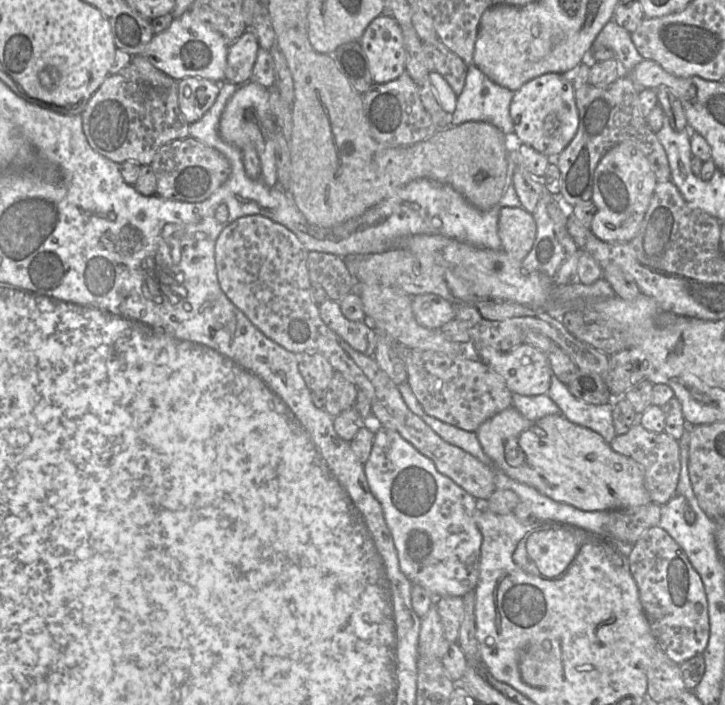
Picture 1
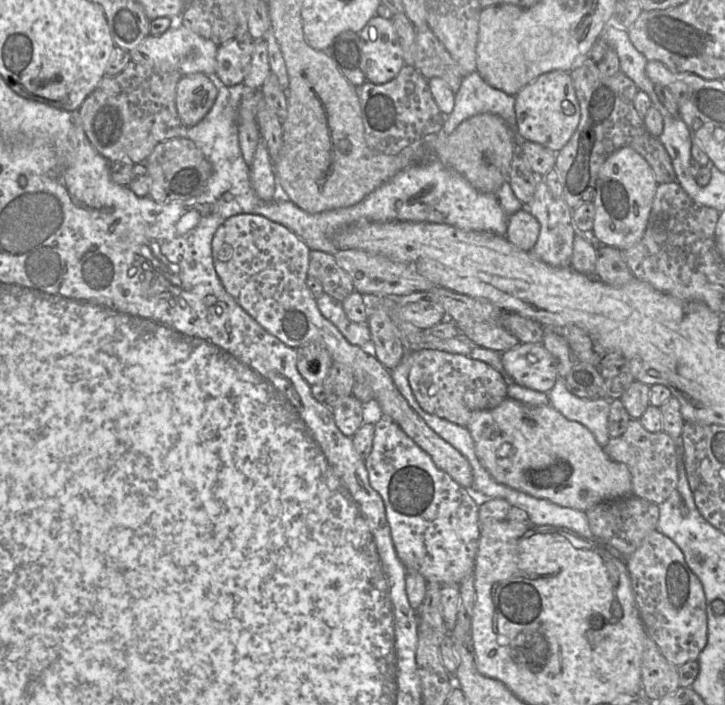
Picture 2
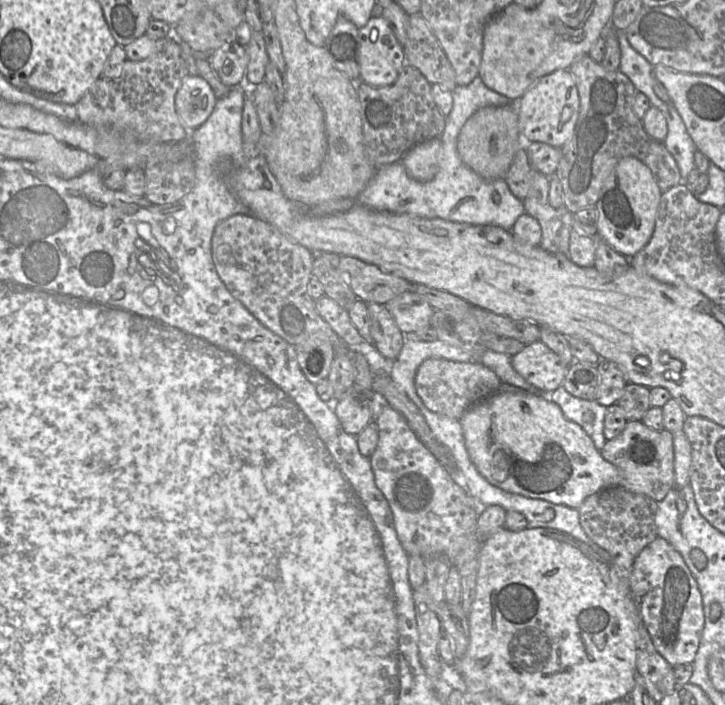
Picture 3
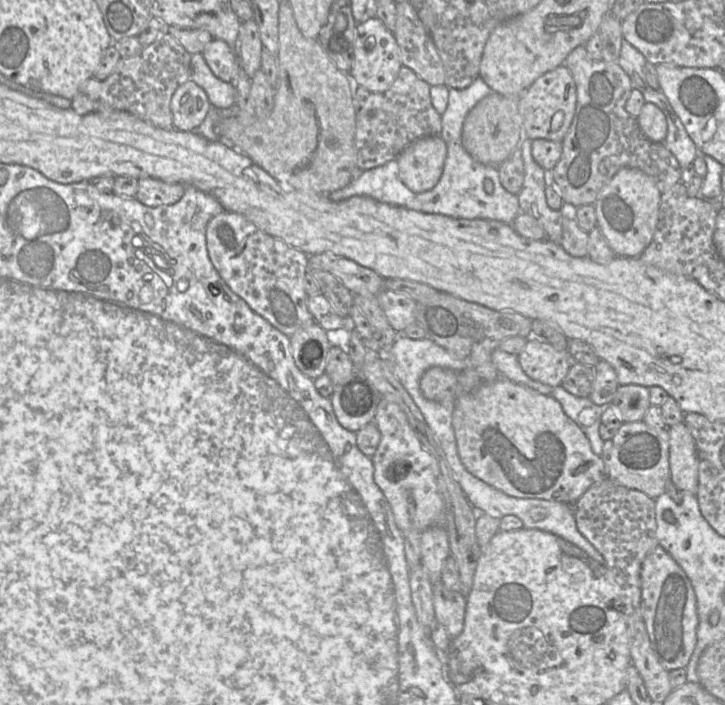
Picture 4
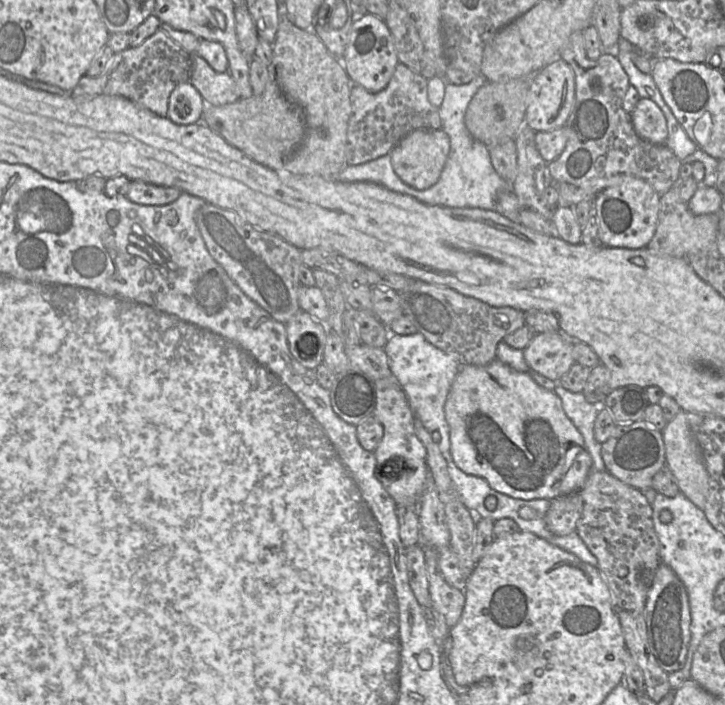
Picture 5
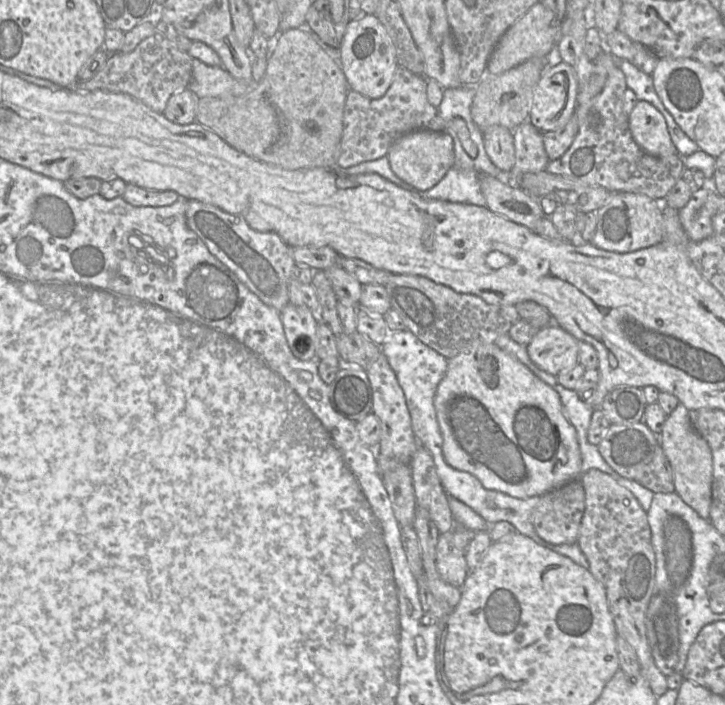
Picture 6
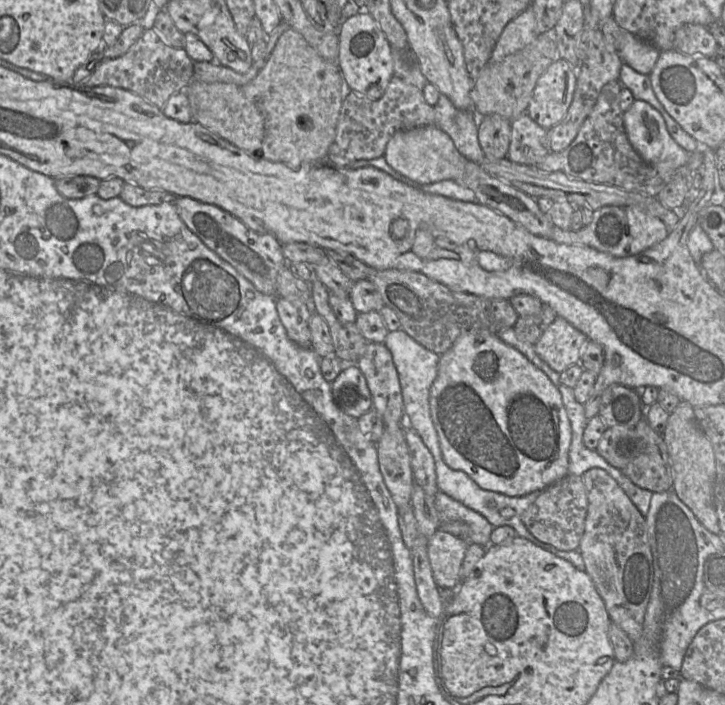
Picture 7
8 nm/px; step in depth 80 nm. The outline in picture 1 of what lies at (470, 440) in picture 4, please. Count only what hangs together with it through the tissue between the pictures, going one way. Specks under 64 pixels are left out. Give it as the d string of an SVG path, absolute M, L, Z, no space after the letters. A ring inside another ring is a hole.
M512 405L483 422L476 434L496 468L555 501L583 511L611 511L653 503L644 485L644 471L636 461L613 451L600 434L572 423L562 414L531 421Z

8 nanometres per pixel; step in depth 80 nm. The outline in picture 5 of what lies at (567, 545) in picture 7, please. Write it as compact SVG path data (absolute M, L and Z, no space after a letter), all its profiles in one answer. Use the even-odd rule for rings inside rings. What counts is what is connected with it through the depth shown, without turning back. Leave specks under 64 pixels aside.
M580 492L559 496L550 501L550 507L544 516L546 528L557 536L576 531L583 510Z

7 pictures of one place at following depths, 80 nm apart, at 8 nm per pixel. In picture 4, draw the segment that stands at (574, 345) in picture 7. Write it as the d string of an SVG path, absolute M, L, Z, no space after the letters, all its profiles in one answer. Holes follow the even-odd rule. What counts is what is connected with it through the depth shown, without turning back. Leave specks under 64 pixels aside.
M534 336L528 338L517 357L529 378L553 388L561 385L573 363L568 350L557 350Z

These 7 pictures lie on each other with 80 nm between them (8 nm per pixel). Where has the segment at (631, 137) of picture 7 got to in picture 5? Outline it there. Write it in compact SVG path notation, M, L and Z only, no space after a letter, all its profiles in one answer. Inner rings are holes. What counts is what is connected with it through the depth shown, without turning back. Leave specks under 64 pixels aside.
M640 98L631 113L631 119L636 133L641 138L653 144L665 144L668 136L667 121L655 102Z

